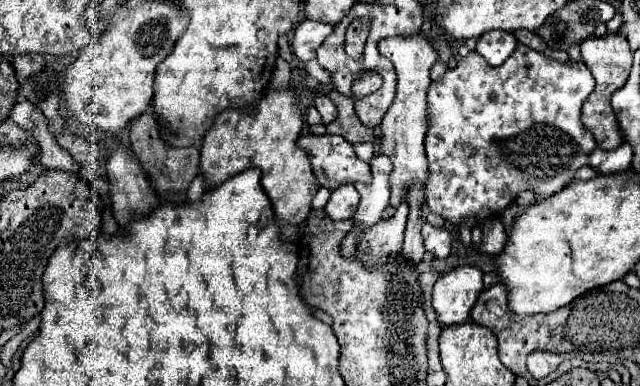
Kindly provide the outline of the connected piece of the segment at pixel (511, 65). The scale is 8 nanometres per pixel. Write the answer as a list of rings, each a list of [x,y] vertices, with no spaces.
[[[517,44],[515,52],[501,66],[487,64],[485,58],[481,58],[477,52],[471,52],[469,56],[465,56],[455,68],[447,70],[437,82],[433,82],[427,92],[425,154],[427,154],[427,162],[429,162],[429,174],[427,174],[427,184],[425,184],[425,200],[427,200],[429,210],[439,214],[447,226],[465,224],[469,228],[475,228],[475,226],[481,226],[483,220],[499,216],[511,202],[515,202],[515,198],[523,190],[531,190],[537,196],[547,198],[553,192],[559,192],[561,188],[565,188],[575,178],[575,172],[589,162],[589,154],[581,146],[581,140],[587,134],[587,128],[581,122],[581,106],[587,100],[587,96],[593,92],[593,88],[595,88],[595,78],[583,62],[557,62],[557,60],[547,58],[543,52],[525,48],[523,44]]]

